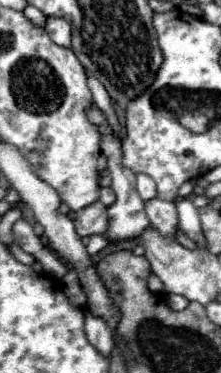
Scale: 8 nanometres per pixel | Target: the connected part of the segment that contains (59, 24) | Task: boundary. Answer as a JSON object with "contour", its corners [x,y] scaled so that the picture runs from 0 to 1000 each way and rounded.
{"contour":[[[217,46],[208,88],[244,105],[253,121],[317,126],[317,62],[299,62],[290,51],[226,51]]]}

